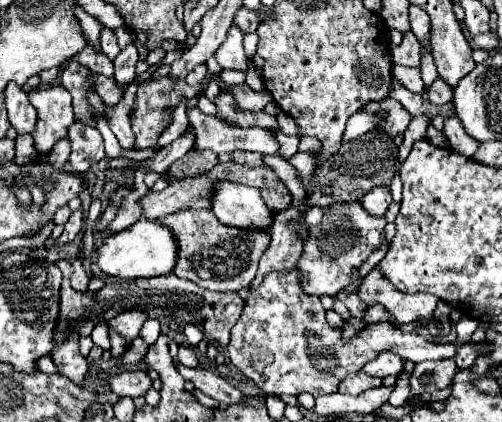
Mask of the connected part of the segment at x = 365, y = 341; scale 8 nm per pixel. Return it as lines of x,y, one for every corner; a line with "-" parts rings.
298,268
290,272
268,272
262,284
250,290
242,318
234,324
228,344
232,364
250,378
264,394
300,394
308,392
314,398
338,392
338,384
362,366
374,360
380,352
394,352
412,362
456,358
460,344
472,344
472,334
478,320
462,318
456,324
456,340
450,344
428,342
416,332
408,334
388,322
366,326
352,342
342,340
342,332
326,322
326,312
318,296
306,296
300,286
302,274

